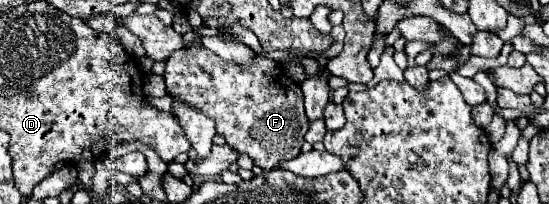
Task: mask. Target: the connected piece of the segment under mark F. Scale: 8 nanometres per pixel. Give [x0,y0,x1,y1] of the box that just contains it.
[164,46,308,170]

